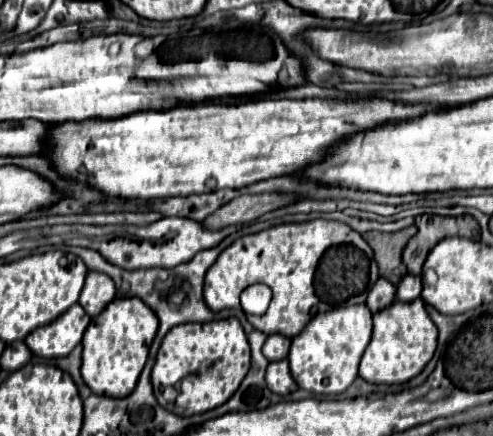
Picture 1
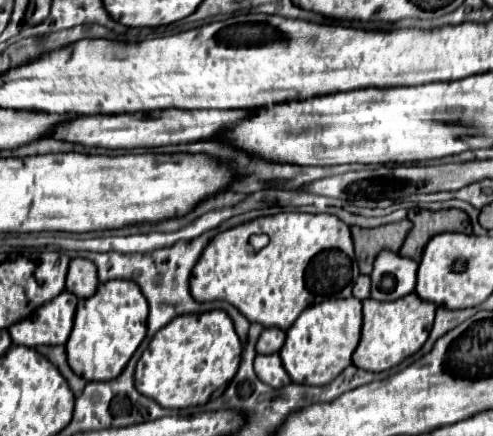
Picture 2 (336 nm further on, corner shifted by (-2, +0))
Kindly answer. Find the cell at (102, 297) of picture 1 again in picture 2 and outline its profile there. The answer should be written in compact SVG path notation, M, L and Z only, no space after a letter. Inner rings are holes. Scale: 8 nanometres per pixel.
M83 257L71 259L65 289L69 293L77 295L79 299L85 299L87 295L93 295L97 291L97 287L99 287L99 279L97 279L95 263L91 263L89 259L83 259Z

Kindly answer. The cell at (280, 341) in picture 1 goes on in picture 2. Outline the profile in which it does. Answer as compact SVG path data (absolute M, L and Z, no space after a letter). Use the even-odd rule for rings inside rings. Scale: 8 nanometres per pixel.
M267 327L257 339L257 353L277 353L285 343L285 331L277 327Z

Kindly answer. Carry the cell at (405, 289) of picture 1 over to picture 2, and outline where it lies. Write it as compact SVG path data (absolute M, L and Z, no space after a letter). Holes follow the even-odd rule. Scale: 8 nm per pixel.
M381 251L371 271L371 297L377 301L395 301L415 291L417 263L393 251Z

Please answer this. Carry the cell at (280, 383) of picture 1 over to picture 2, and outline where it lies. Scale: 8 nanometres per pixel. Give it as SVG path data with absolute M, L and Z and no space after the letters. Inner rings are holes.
M277 353L257 355L257 357L255 357L255 373L257 373L257 377L259 377L263 383L267 383L267 385L271 385L271 387L275 387L275 389L285 387L285 385L291 383L287 371L283 369L281 357L279 357Z

